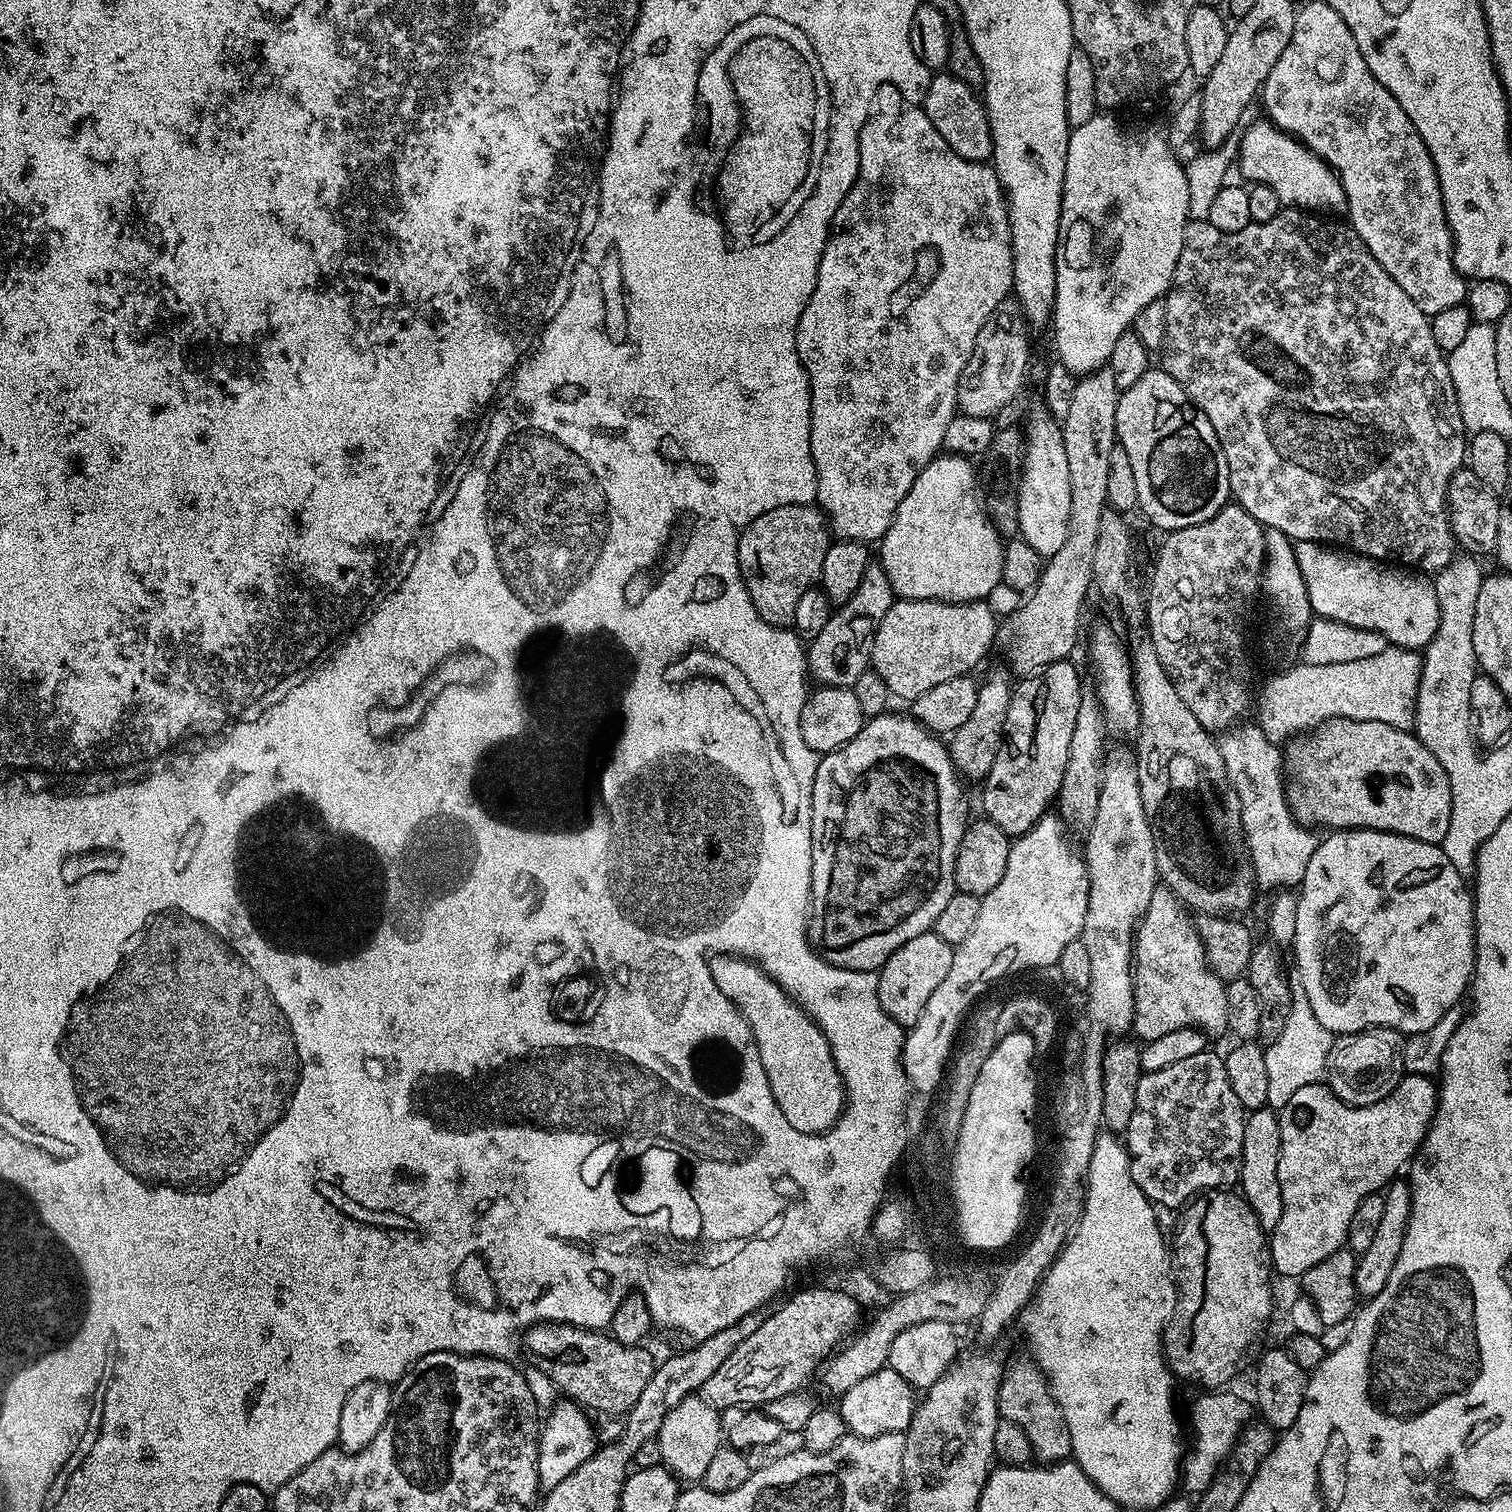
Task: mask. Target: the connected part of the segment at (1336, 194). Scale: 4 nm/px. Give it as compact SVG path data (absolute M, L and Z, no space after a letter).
M1260 118L1243 129L1238 163L1245 181L1265 184L1278 194L1281 205L1312 214L1347 213L1348 203L1340 180L1321 156L1315 156L1305 144L1288 135L1267 119Z

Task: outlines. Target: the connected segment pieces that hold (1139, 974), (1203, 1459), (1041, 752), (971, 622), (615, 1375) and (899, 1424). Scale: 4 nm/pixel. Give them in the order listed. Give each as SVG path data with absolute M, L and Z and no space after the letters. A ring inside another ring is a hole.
M1160 886L1150 898L1146 914L1136 925L1136 934L1132 938L1132 989L1136 999L1134 1032L1141 1036L1141 1041L1162 1038L1162 1034L1170 1034L1170 1030L1183 1028L1201 1028L1212 1038L1229 1031L1225 981L1208 964L1197 925L1188 915L1189 909L1180 899L1169 888Z
M1208 1390L1192 1404L1192 1422L1190 1432L1204 1432L1200 1436L1200 1444L1204 1444L1204 1456L1192 1456L1192 1464L1182 1464L1182 1484L1189 1488L1192 1494L1204 1492L1210 1482L1222 1470L1222 1465L1232 1453L1232 1447L1240 1439L1240 1432L1245 1424L1249 1423L1254 1416L1254 1408L1248 1404L1236 1392L1224 1392L1228 1390Z
M1071 659L1059 660L1034 676L1023 677L1015 685L1010 710L1006 714L1004 744L990 774L982 782L984 788L983 815L994 822L1010 838L1026 834L1053 807L1060 795L1062 774L1070 754L1070 738L1074 735L1074 722L1078 718L1078 702L1082 695L1080 676Z
M893 599L874 634L871 671L877 672L893 697L917 700L941 682L969 675L998 640L998 617L983 600L951 604L941 600Z
M551 1322L529 1327L522 1348L532 1359L531 1367L541 1372L559 1391L561 1388L569 1401L585 1410L605 1412L608 1416L623 1417L632 1409L642 1390L646 1390L658 1363L657 1357L647 1352L647 1347L628 1347L607 1331Z
M879 1368L870 1378L862 1378L858 1386L850 1386L839 1397L838 1410L844 1419L844 1427L851 1435L862 1438L878 1438L878 1434L907 1432L912 1416L916 1413L917 1393L910 1382L902 1378L894 1369ZM916 1395L916 1396L915 1396Z

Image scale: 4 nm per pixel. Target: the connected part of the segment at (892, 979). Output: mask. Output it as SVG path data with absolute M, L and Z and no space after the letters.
M934 930L918 934L918 938L910 938L910 942L898 946L898 950L894 950L894 954L890 954L887 962L878 969L878 1002L882 1002L882 1010L886 1010L886 1014L894 1018L894 1022L898 1022L901 1028L907 1030L914 1027L918 1022L918 1014L922 1014L922 1009L930 999L930 994L934 994L937 986L942 986L942 978L946 978L950 962L954 962L953 945L938 938Z

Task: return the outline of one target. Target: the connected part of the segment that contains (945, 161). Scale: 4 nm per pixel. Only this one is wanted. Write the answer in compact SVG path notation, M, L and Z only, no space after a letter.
M908 106L903 110L905 112L900 112L897 116L869 115L868 121L862 126L862 130L860 131L860 141L858 142L858 174L856 175L856 181L854 182L854 186L846 194L842 206L836 211L836 217L832 219L832 228L835 229L835 231L829 235L826 246L824 247L822 262L818 266L816 289L812 295L812 300L806 306L806 310L802 310L802 318L798 322L798 330L796 331L796 349L798 350L798 358L802 362L805 372L808 373L808 386L812 389L810 450L812 451L812 461L814 462L814 470L816 471L815 503L819 505L824 515L827 516L831 535L835 537L836 540L879 542L884 539L886 530L890 526L892 519L895 518L896 511L902 502L902 498L906 498L906 494L910 490L914 478L918 478L920 471L922 471L931 460L935 460L938 453L944 447L946 426L950 426L952 419L958 415L958 409L956 407L958 382L962 378L962 370L966 370L966 362L970 358L970 350L974 350L974 338L978 338L978 330L982 330L982 326L986 326L986 318L990 318L990 314L994 314L998 302L1009 299L1010 293L1012 292L1014 254L1012 253L1012 235L1010 234L1010 222L1008 221L1008 202L1004 187L1001 186L1000 180L996 176L995 168L993 168L991 163L988 162L980 163L978 161L966 161L965 158L960 158L958 154L946 144L945 139L938 134L938 130L934 128L934 125L930 122L927 114L919 107Z

